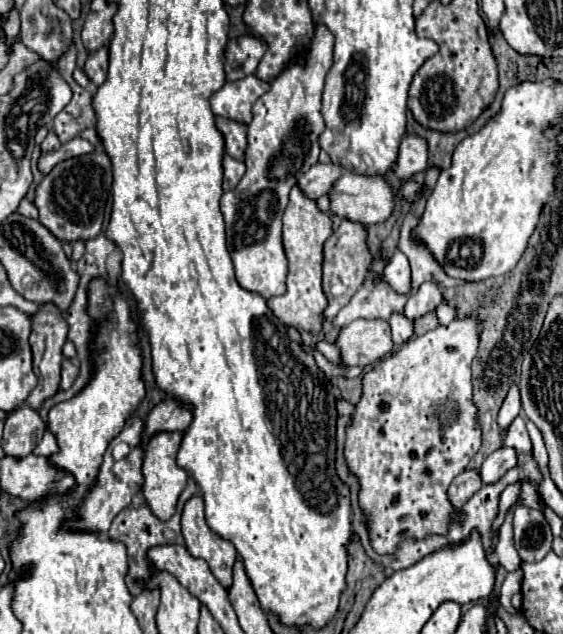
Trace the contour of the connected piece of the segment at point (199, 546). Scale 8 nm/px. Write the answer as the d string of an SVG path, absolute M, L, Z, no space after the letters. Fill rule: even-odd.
M195 494L185 504L185 510L181 516L181 528L183 528L183 538L189 554L205 560L213 576L225 588L229 588L233 580L233 564L237 560L237 550L231 542L211 532L211 528L205 522L203 498L199 494Z

